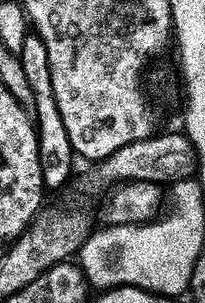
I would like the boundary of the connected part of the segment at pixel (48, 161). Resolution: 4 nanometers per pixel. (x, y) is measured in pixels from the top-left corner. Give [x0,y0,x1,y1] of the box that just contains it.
[20,33,78,192]

